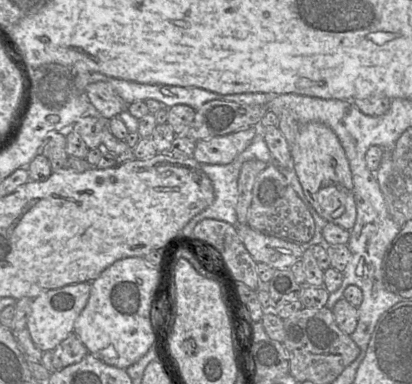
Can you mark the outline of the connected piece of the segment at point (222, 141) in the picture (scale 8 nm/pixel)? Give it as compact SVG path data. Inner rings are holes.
M259 126L196 142L193 158L200 164L225 165L241 154L259 132Z

